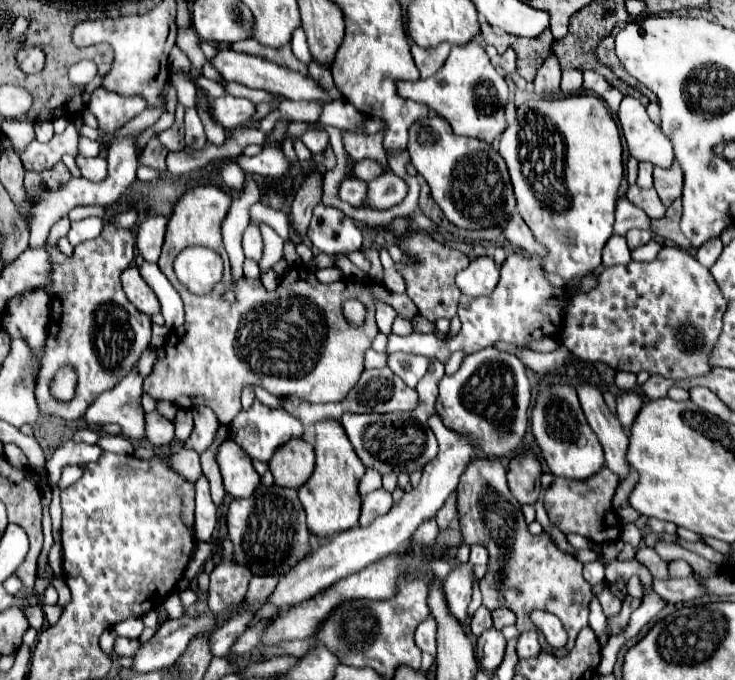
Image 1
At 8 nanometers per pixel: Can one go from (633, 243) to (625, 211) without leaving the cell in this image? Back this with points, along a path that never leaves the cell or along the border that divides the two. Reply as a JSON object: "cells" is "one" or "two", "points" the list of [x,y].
{"cells":"two","points":[[625,236],[626,233],[628,233],[628,231],[631,231],[632,229],[641,229],[643,232],[651,232]]}

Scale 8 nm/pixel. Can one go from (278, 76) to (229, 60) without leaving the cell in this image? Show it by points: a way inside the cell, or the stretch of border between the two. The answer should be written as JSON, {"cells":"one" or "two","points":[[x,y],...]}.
{"cells":"one","points":[[253,62]]}

